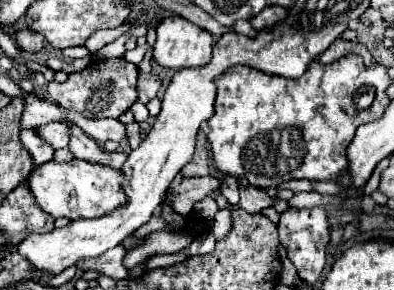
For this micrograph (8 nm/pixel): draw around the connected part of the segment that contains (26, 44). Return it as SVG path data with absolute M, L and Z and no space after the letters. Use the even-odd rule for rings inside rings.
M23 29L17 33L17 47L21 51L27 51L27 53L35 53L35 51L41 51L43 45L45 45L45 37L41 37L39 33L31 31L31 29Z

